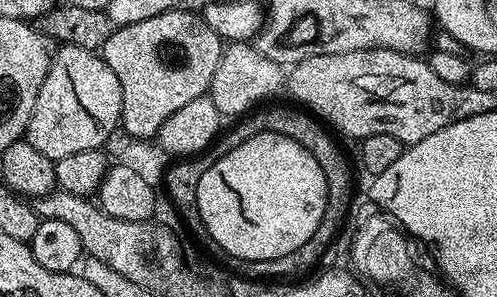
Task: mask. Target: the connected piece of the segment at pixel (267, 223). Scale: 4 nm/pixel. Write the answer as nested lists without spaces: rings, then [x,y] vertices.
[[[259,133],[243,141],[243,145],[235,145],[231,153],[219,157],[219,161],[199,177],[197,186],[197,208],[209,237],[227,249],[232,257],[253,262],[295,253],[295,249],[302,247],[315,229],[319,229],[319,221],[323,221],[328,204],[327,181],[323,169],[319,169],[319,161],[315,161],[299,141],[291,141],[291,137],[279,133]]]

